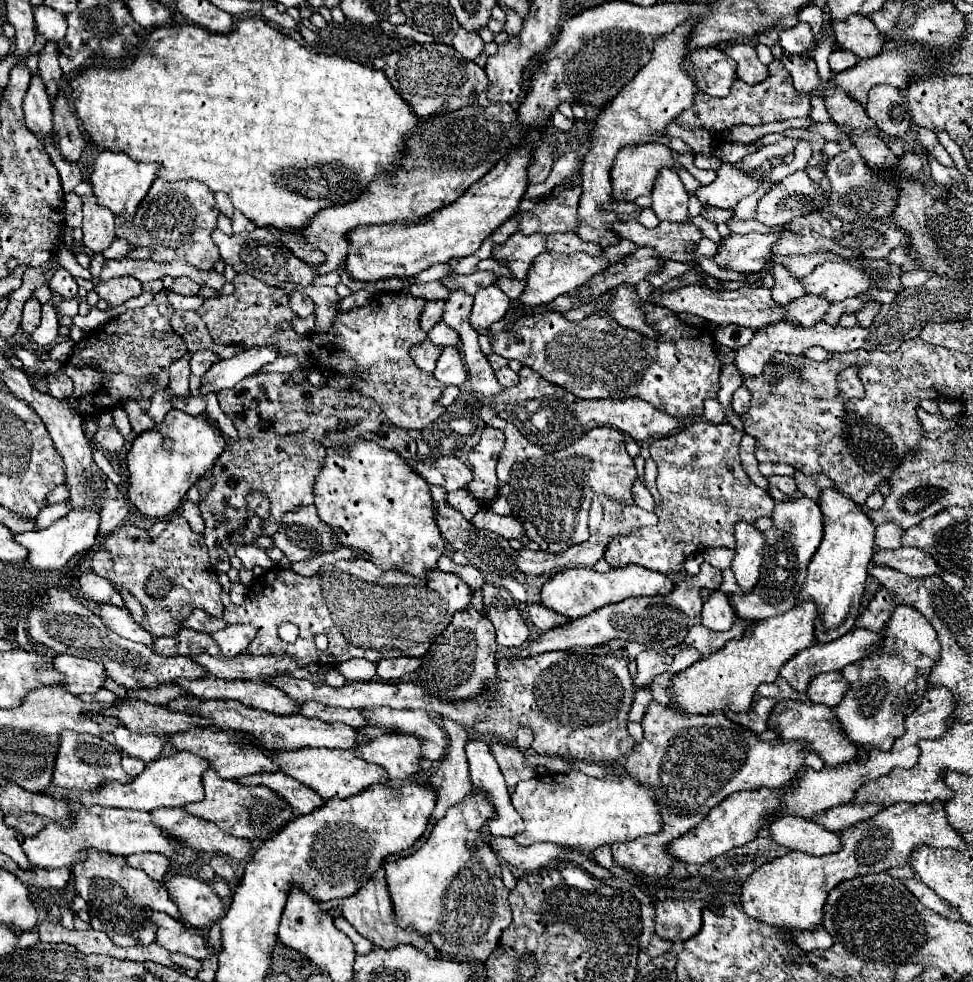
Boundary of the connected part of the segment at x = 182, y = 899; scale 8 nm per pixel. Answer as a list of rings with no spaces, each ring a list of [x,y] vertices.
[[[169,872],[167,880],[161,880],[161,886],[167,888],[169,898],[177,904],[181,922],[199,932],[207,932],[225,914],[223,900],[207,882],[195,876]]]

